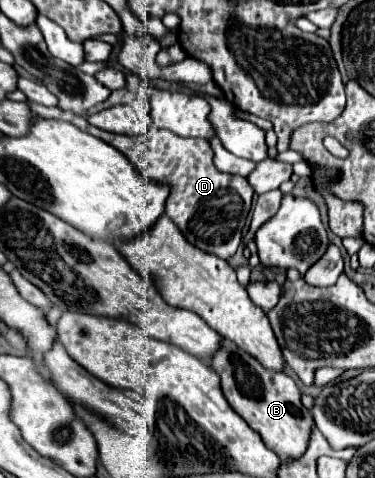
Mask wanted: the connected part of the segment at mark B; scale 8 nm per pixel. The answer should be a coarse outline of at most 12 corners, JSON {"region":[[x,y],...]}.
{"region":[[230,340],[210,366],[228,404],[280,460],[296,460],[312,410],[286,372]]}

